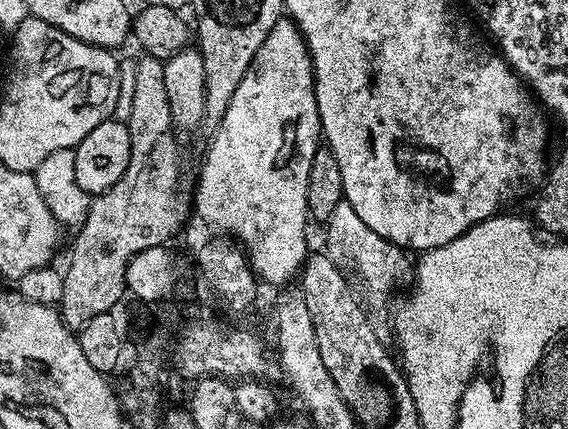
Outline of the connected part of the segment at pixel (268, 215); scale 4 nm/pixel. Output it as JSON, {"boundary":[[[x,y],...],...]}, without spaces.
{"boundary":[[[282,17],[270,29],[266,41],[262,41],[262,47],[258,53],[254,53],[254,61],[250,69],[246,69],[246,77],[238,81],[238,89],[234,89],[234,97],[230,97],[230,105],[226,105],[226,113],[215,124],[212,140],[208,143],[208,152],[204,155],[204,164],[200,167],[200,180],[196,183],[196,195],[194,191],[194,211],[201,215],[208,223],[217,223],[221,232],[227,233],[242,248],[248,256],[248,265],[261,280],[269,279],[277,285],[288,285],[299,276],[300,268],[304,266],[304,260],[310,254],[308,248],[308,202],[306,201],[306,185],[310,181],[310,161],[314,161],[314,153],[322,143],[320,129],[320,114],[318,113],[318,101],[316,100],[316,82],[312,76],[312,58],[308,47],[304,44],[304,35],[297,29],[295,23],[287,17]]]}

